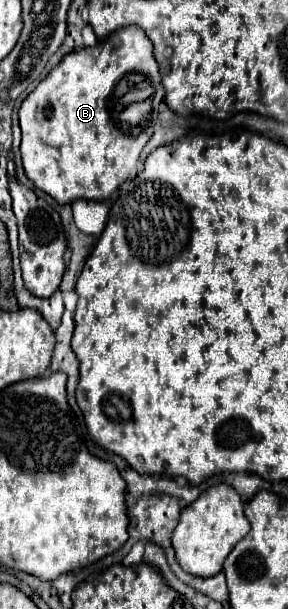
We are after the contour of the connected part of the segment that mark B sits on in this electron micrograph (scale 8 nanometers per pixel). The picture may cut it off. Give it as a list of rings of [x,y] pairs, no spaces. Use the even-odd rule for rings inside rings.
[[[124,27],[110,37],[98,41],[96,47],[84,47],[82,51],[68,53],[48,77],[22,101],[18,111],[18,121],[22,129],[22,165],[28,179],[36,189],[44,191],[58,203],[70,203],[76,199],[106,201],[116,192],[122,181],[136,177],[140,151],[150,139],[150,135],[126,135],[118,129],[108,117],[108,101],[114,93],[114,87],[126,73],[144,73],[154,89],[162,89],[158,65],[152,53],[152,41],[140,27]]]

